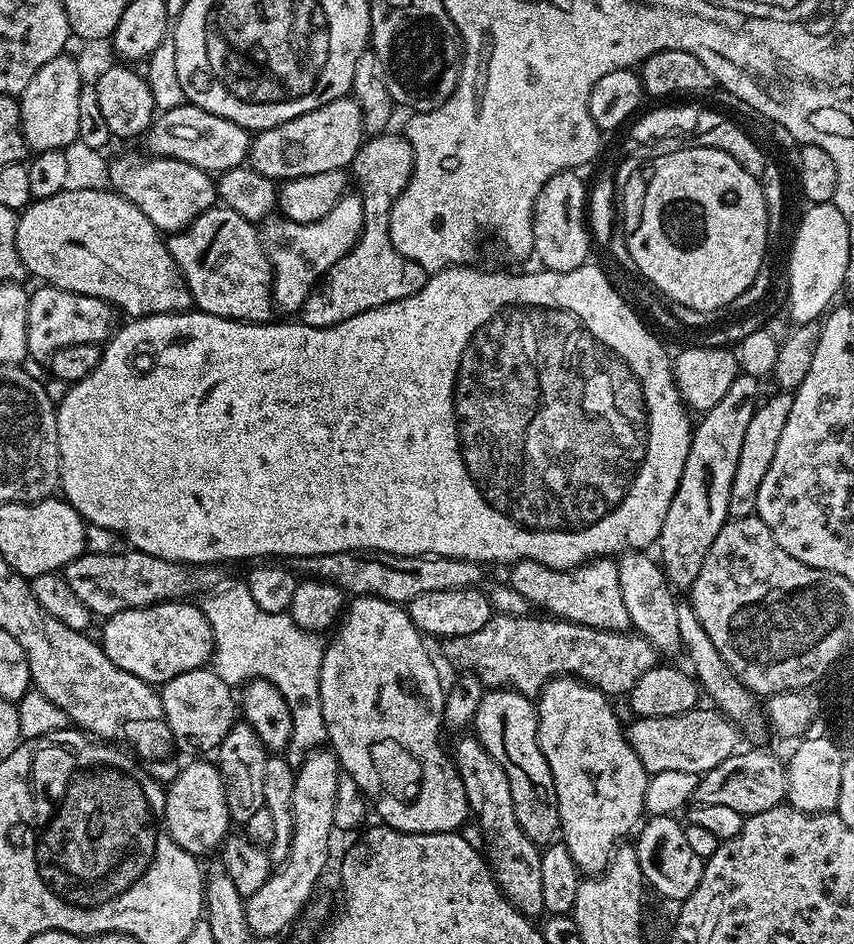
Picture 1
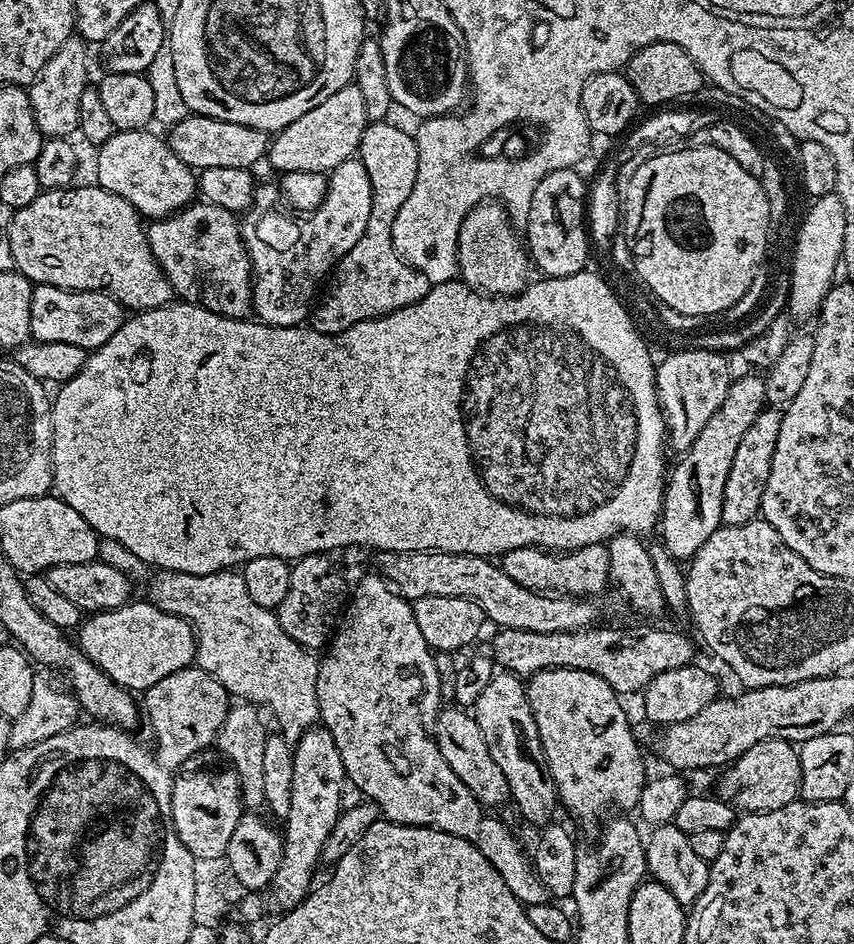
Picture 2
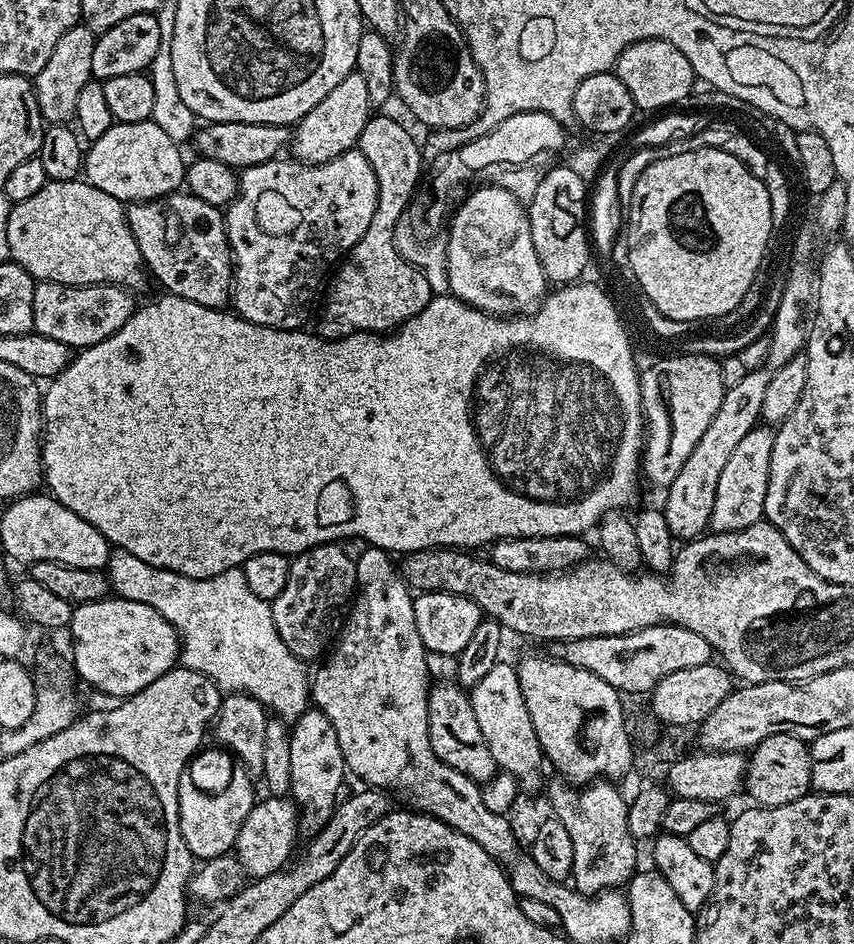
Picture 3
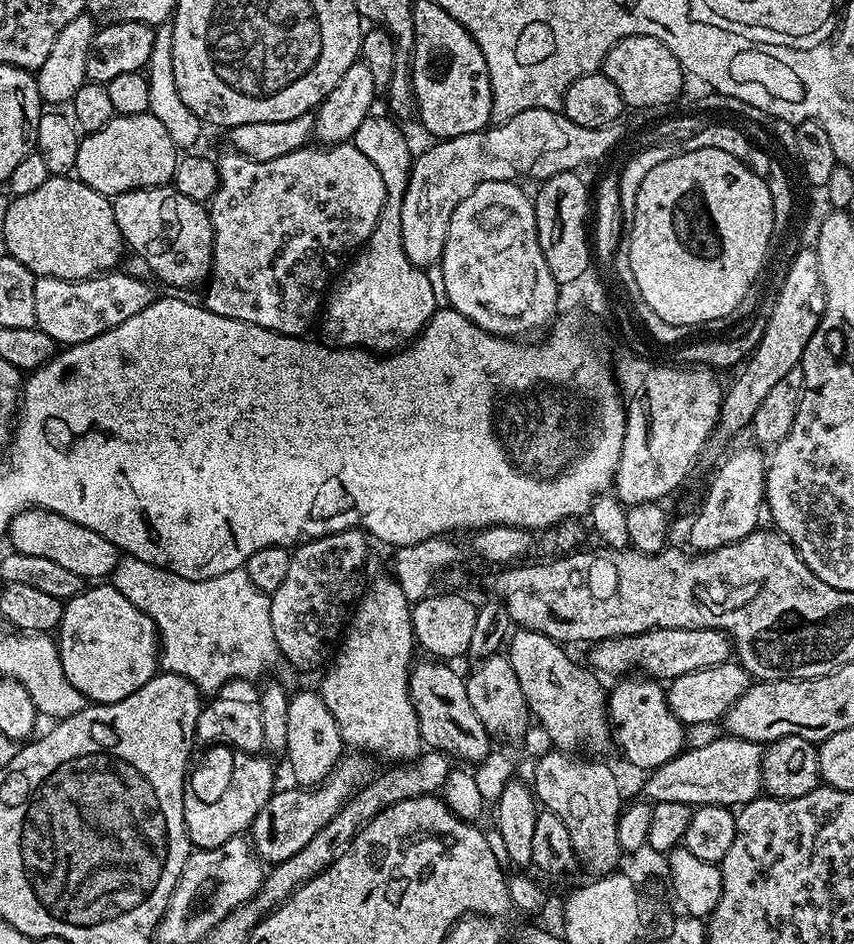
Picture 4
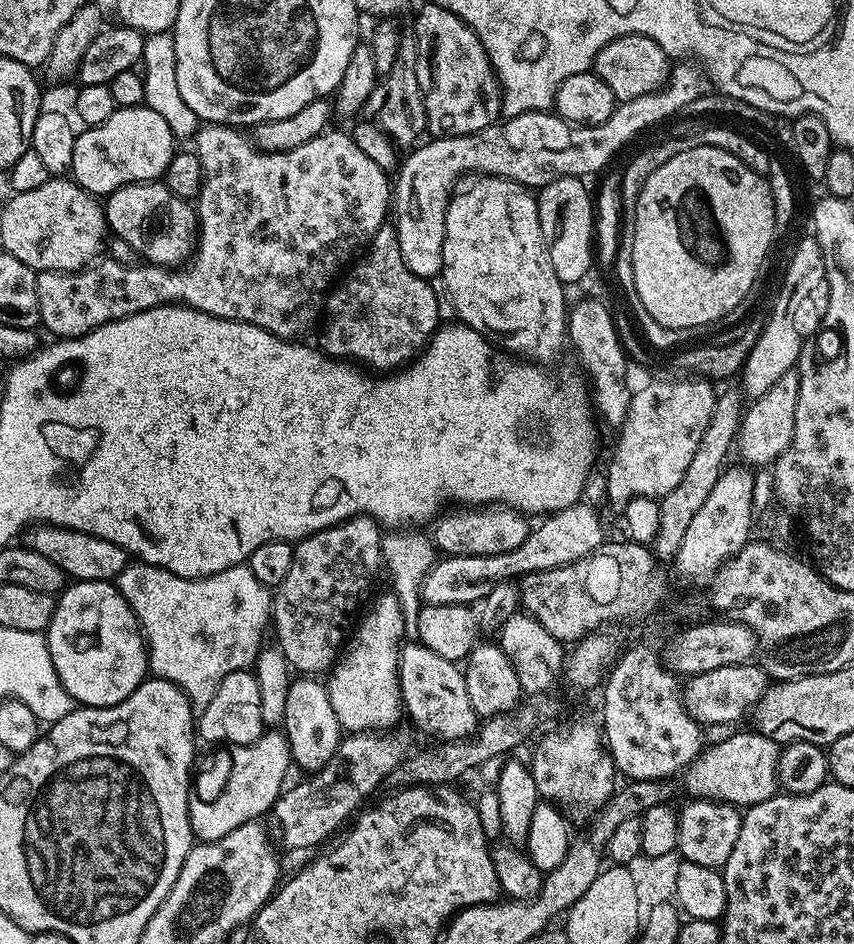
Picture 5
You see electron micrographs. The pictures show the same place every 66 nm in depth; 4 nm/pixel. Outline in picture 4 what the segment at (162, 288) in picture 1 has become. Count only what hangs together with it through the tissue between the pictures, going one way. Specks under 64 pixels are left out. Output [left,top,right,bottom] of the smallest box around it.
[6,175,126,280]

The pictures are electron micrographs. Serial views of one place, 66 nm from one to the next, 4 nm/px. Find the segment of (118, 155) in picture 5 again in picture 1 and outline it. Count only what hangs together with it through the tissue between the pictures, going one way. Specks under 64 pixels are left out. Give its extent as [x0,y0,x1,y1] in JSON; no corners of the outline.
[108,152,217,233]

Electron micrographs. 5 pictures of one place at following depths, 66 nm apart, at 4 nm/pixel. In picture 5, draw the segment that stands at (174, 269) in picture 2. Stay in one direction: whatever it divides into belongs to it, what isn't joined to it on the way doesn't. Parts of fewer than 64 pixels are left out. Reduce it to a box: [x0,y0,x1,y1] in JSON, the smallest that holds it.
[103,182,198,266]

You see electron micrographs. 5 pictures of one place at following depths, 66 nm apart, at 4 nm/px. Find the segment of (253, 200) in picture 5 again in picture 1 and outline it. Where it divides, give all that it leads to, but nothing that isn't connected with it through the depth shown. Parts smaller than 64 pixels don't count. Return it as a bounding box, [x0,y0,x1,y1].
[26,195,363,362]

